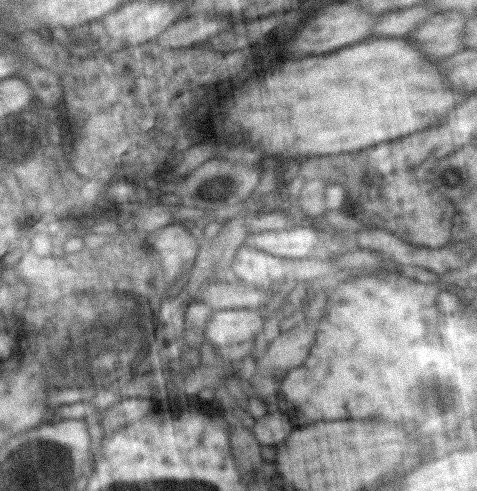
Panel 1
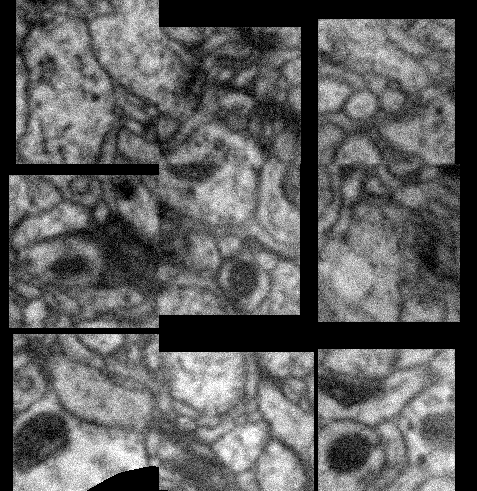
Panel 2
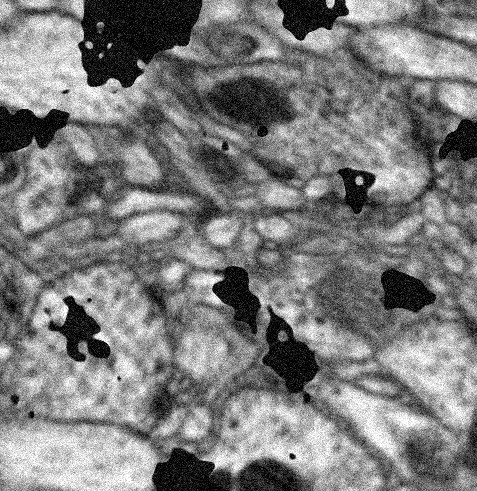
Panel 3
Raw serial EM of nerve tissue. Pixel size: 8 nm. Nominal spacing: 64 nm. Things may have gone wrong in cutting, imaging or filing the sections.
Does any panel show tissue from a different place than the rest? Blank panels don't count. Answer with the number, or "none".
2

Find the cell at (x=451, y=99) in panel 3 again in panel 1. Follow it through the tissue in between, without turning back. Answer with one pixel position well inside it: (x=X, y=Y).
(x=2, y=100)

